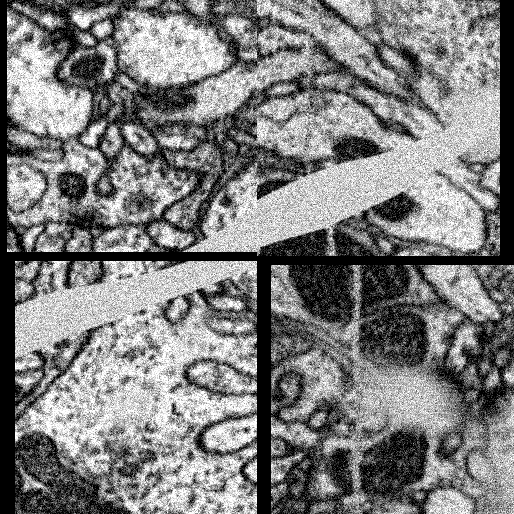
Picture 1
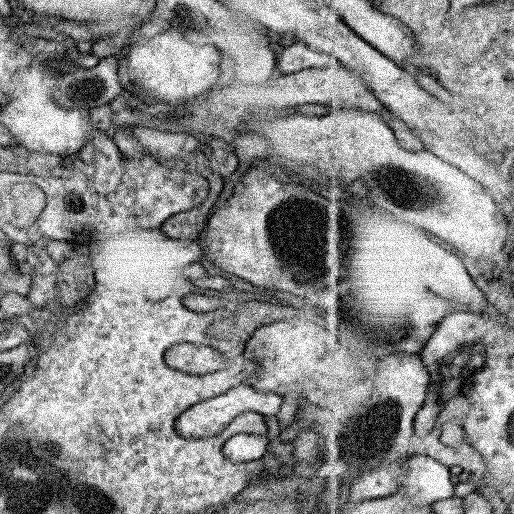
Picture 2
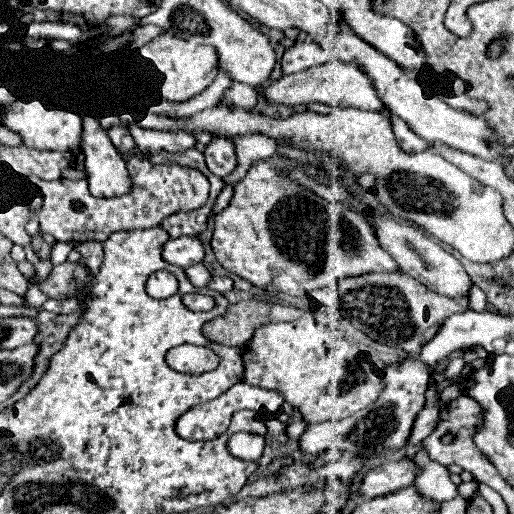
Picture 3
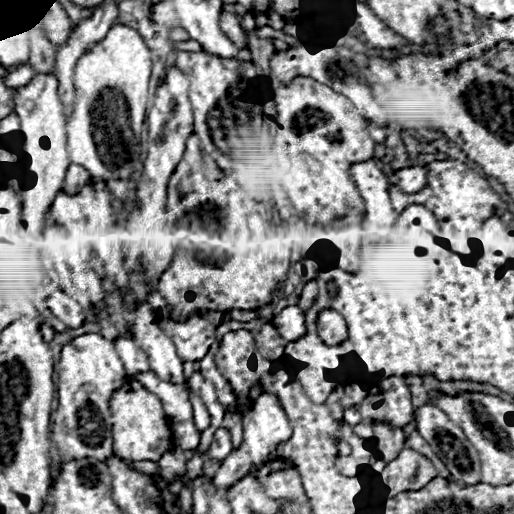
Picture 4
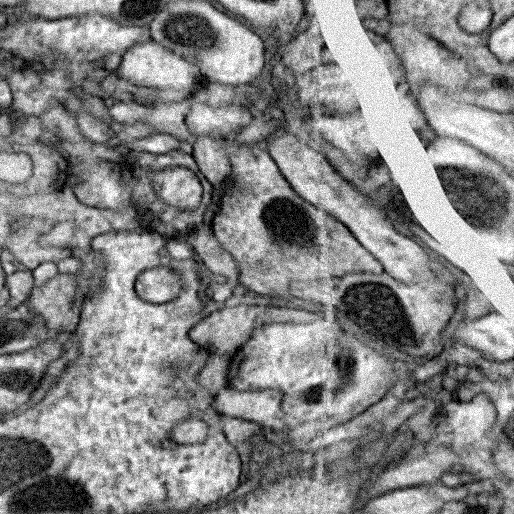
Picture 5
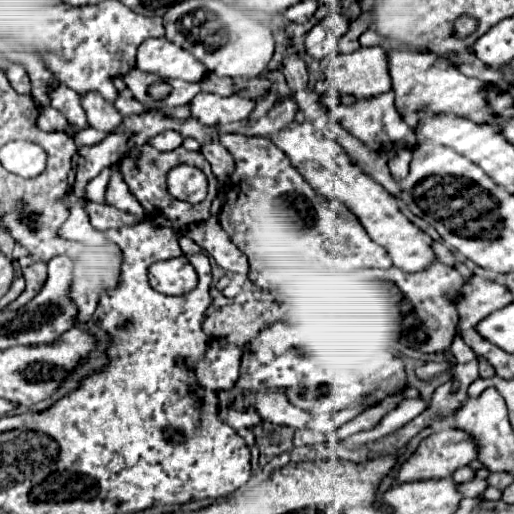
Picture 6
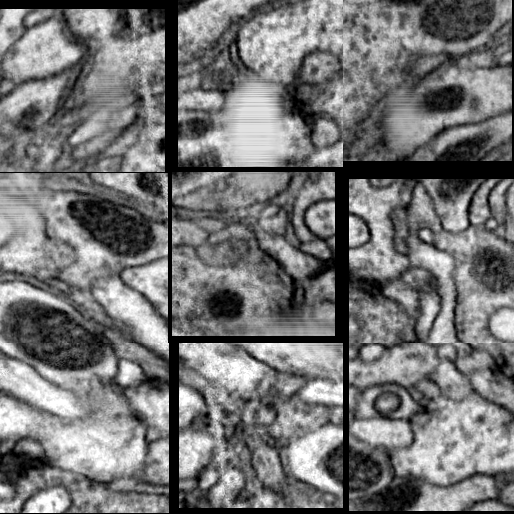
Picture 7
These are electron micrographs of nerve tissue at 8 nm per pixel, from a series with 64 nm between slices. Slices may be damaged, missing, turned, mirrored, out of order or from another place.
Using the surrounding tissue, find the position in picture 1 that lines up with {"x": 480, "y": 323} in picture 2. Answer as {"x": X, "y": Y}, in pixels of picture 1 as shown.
{"x": 495, "y": 334}

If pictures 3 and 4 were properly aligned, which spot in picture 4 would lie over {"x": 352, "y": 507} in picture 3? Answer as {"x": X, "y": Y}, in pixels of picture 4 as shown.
{"x": 423, "y": 54}

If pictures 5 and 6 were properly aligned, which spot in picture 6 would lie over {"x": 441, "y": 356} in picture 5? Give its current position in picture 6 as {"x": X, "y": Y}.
{"x": 450, "y": 351}

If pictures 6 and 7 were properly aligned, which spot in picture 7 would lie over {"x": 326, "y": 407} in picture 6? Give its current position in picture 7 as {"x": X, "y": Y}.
{"x": 158, "y": 129}

